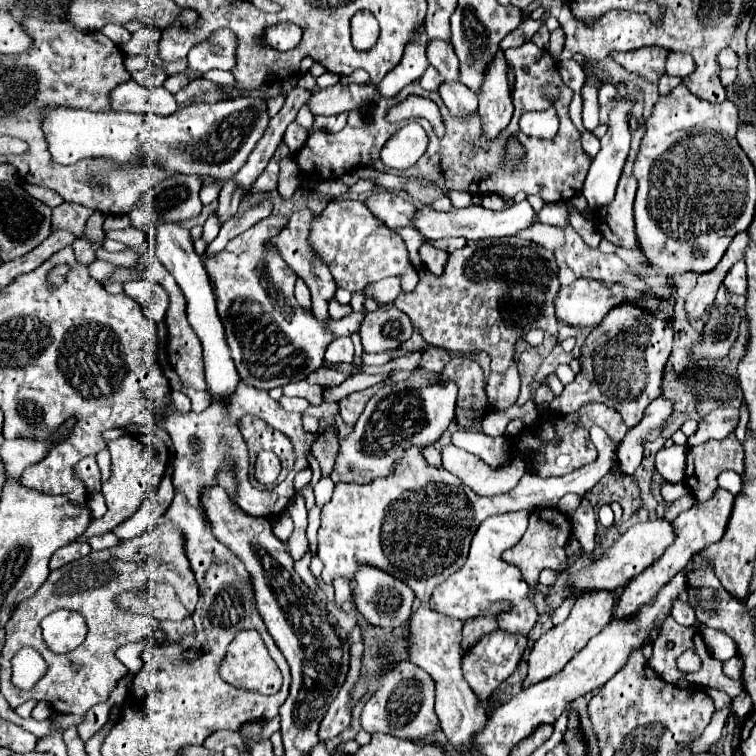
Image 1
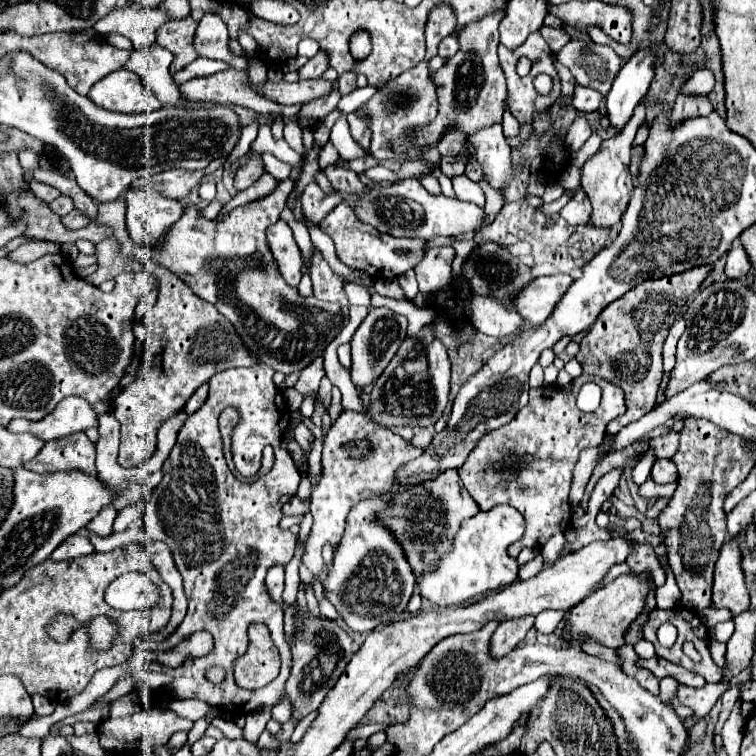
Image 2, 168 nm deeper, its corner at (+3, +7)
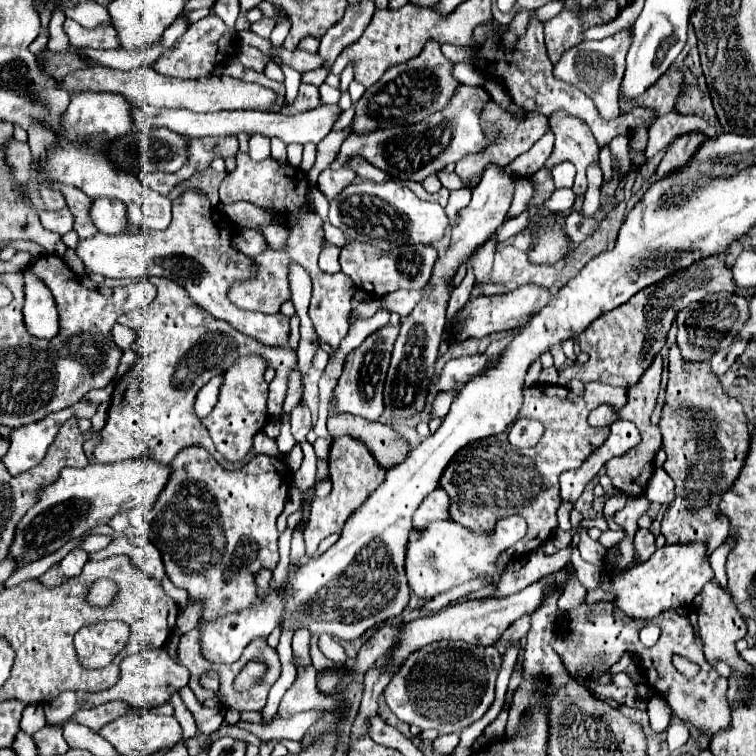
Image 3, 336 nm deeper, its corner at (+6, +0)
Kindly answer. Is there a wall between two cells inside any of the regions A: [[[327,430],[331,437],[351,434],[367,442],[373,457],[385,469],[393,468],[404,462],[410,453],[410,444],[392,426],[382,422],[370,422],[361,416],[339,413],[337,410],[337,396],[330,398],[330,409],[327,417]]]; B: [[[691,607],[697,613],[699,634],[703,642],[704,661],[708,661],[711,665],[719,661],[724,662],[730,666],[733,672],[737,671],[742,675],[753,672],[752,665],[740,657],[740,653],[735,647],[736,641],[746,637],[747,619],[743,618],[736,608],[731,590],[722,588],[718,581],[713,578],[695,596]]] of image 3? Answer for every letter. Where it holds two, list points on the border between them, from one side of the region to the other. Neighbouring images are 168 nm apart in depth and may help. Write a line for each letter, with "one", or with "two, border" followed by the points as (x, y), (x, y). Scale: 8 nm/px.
A: one
B: one

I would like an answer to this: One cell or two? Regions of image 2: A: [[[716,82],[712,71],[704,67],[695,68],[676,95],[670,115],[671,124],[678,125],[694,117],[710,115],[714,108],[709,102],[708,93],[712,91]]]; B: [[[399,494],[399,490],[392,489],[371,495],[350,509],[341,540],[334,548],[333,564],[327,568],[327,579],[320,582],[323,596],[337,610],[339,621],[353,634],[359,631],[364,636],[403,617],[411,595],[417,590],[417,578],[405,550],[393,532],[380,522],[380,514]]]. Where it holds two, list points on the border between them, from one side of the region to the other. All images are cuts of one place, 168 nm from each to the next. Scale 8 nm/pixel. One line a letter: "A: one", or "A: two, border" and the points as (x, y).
A: two, border (679, 93), (693, 95), (707, 96)
B: one

